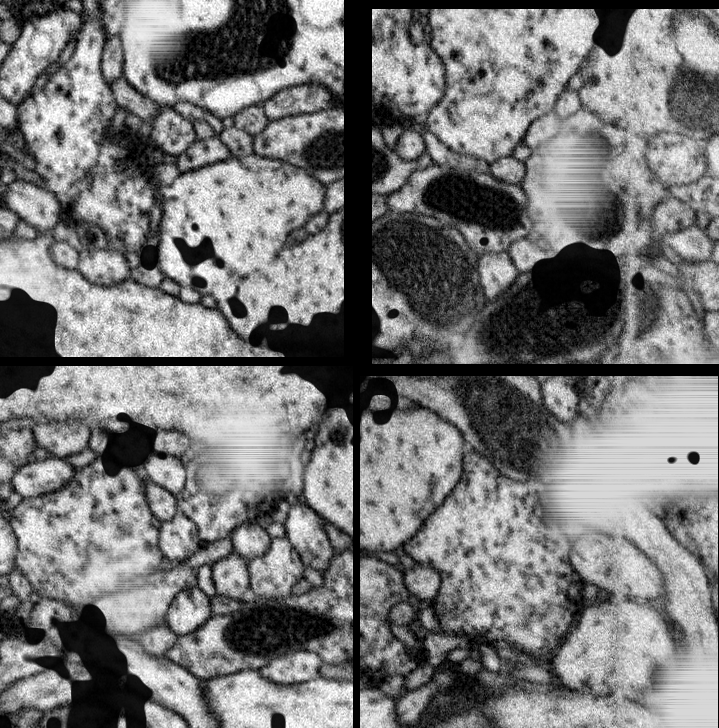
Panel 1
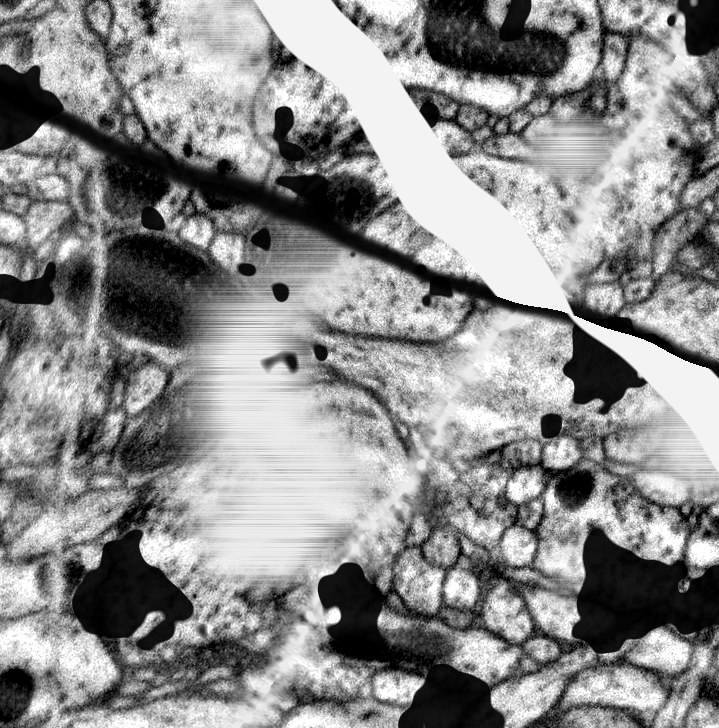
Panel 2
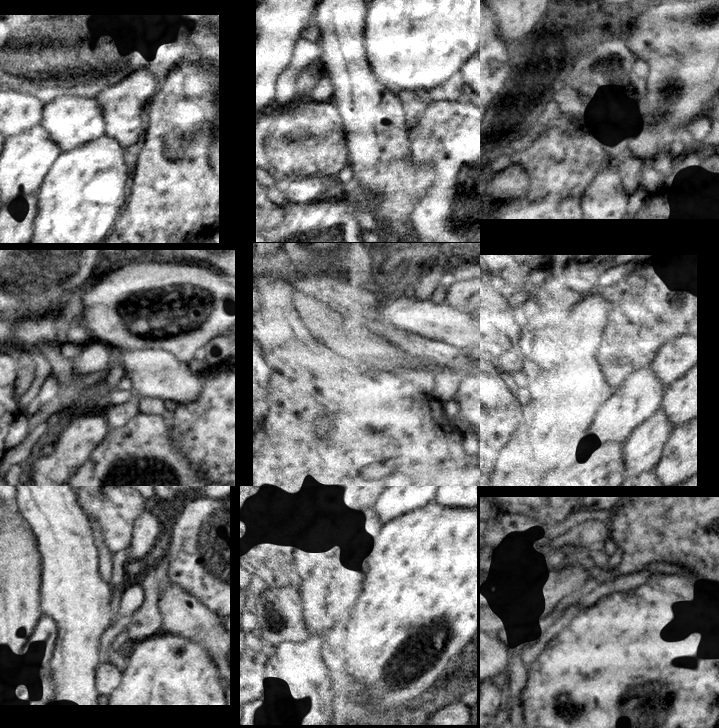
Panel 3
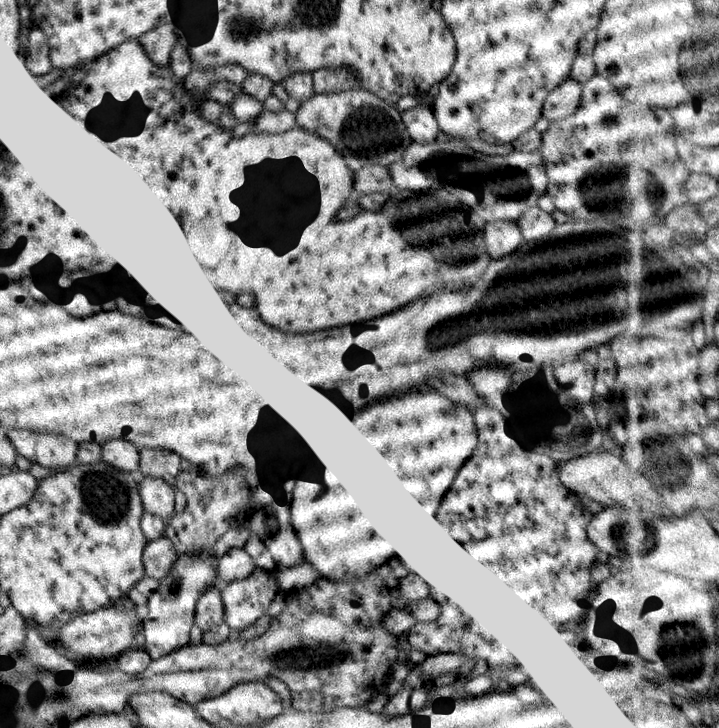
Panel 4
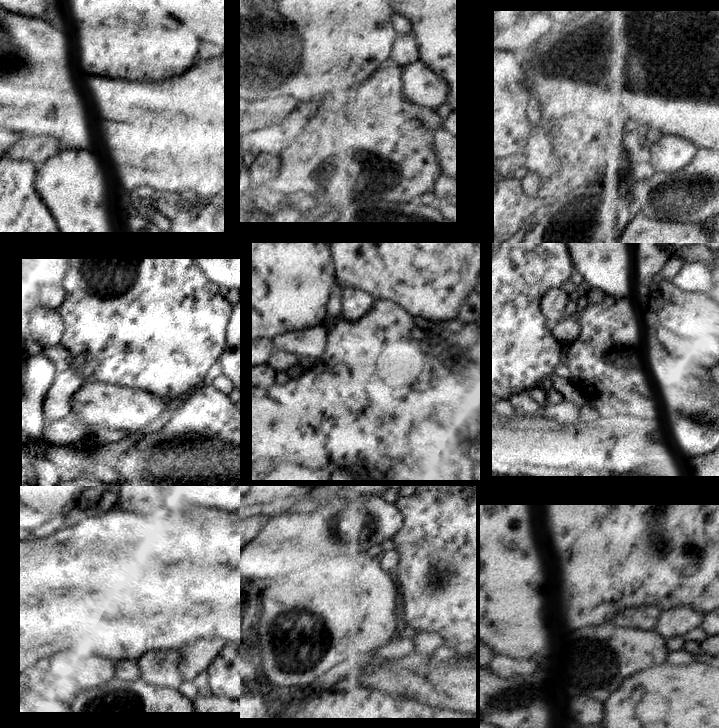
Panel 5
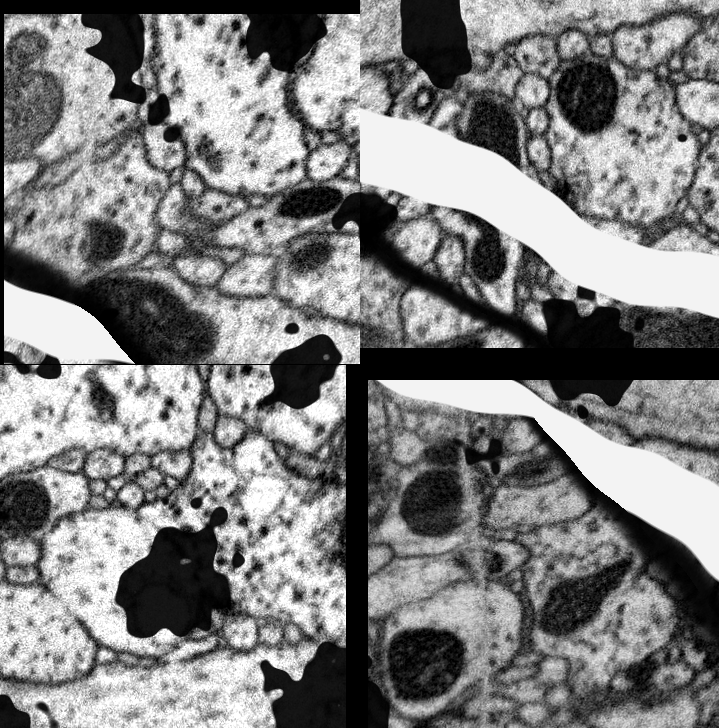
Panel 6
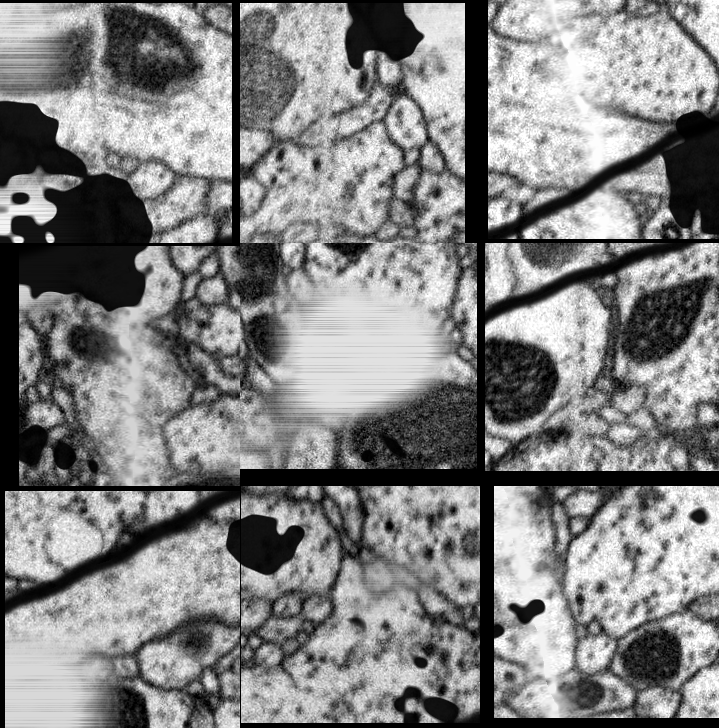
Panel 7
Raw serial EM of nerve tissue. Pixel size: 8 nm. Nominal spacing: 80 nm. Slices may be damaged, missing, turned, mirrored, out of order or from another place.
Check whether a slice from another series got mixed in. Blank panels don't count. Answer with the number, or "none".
3

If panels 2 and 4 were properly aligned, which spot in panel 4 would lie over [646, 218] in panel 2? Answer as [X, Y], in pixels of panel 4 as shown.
[44, 224]

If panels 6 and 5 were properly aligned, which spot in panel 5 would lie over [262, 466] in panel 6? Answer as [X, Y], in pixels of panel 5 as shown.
[399, 334]

